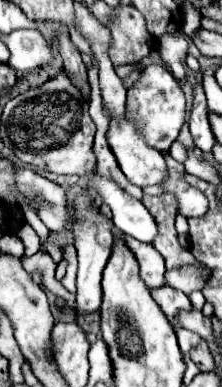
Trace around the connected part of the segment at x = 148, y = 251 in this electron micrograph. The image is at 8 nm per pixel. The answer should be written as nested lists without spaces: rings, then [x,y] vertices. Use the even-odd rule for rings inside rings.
[[[122,232],[114,234],[118,240],[122,240],[126,246],[130,246],[130,250],[134,252],[134,258],[138,258],[140,264],[140,276],[144,280],[146,286],[164,286],[164,258],[162,254],[152,246],[152,244],[142,244],[134,238],[126,238]]]

